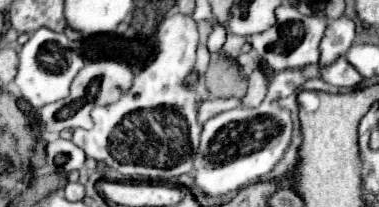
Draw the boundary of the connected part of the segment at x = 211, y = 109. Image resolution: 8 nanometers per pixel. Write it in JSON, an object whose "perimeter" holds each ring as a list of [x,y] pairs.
{"perimeter":[[[227,98],[227,100],[205,100],[201,102],[201,108],[199,108],[199,120],[201,124],[205,124],[211,116],[219,114],[219,112],[225,112],[225,110],[231,110],[231,108],[237,108],[241,104],[239,98]]]}

